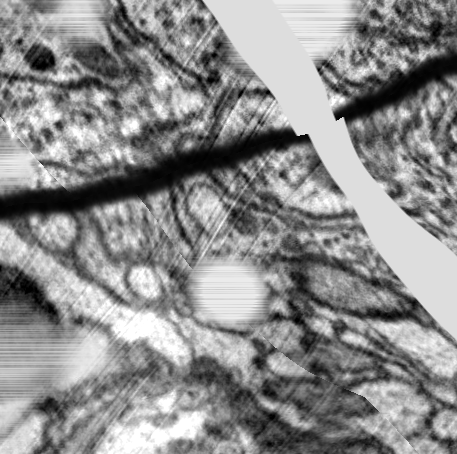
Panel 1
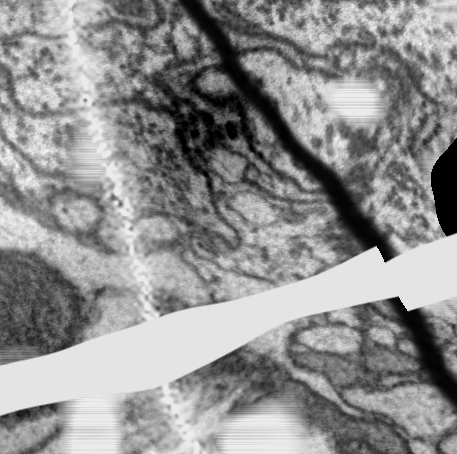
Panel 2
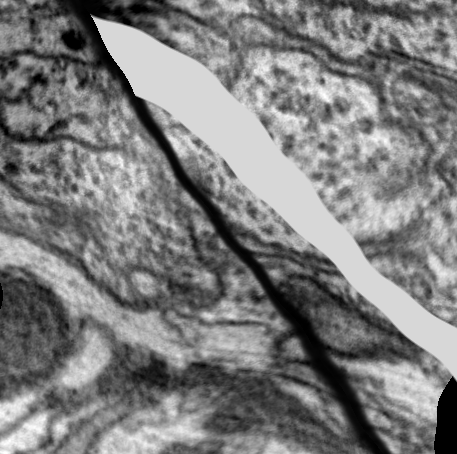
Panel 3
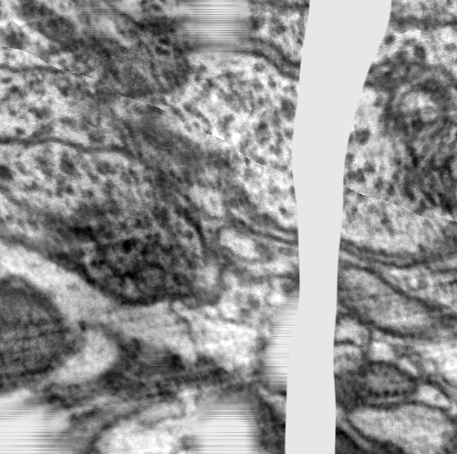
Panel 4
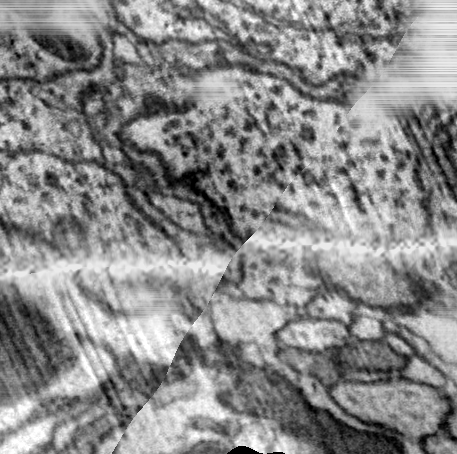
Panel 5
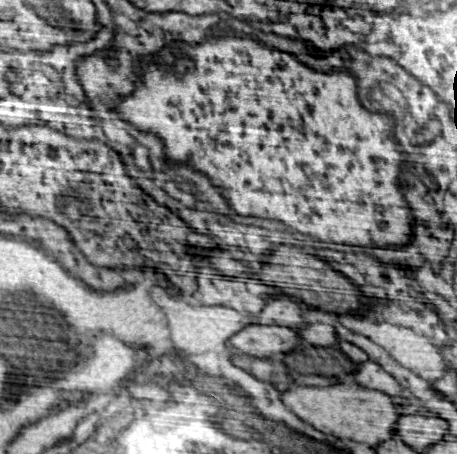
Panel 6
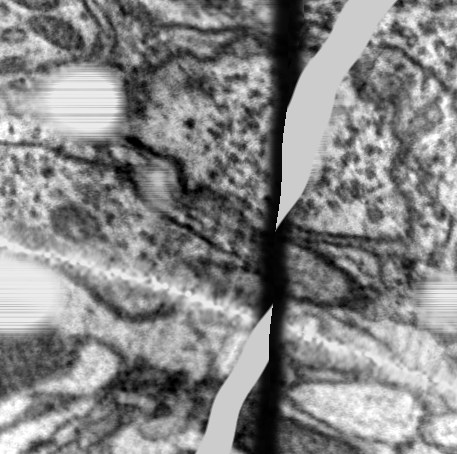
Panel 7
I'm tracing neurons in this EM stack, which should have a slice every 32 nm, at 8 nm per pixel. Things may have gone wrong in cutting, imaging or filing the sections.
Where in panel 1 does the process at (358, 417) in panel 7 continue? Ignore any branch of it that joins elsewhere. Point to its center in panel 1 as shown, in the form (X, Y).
(394, 410)

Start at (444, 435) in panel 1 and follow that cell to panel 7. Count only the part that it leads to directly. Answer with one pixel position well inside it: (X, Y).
(448, 430)

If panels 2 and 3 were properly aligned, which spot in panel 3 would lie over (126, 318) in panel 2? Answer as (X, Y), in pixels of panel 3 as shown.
(106, 355)

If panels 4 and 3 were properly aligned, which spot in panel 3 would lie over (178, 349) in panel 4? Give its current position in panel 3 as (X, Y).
(164, 358)

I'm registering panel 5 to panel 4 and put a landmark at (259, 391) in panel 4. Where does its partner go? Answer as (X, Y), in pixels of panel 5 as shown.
(288, 371)

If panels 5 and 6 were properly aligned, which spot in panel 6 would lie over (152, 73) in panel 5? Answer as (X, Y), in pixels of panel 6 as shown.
(155, 48)

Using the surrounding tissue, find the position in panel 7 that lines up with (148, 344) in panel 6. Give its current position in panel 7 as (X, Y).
(186, 370)

